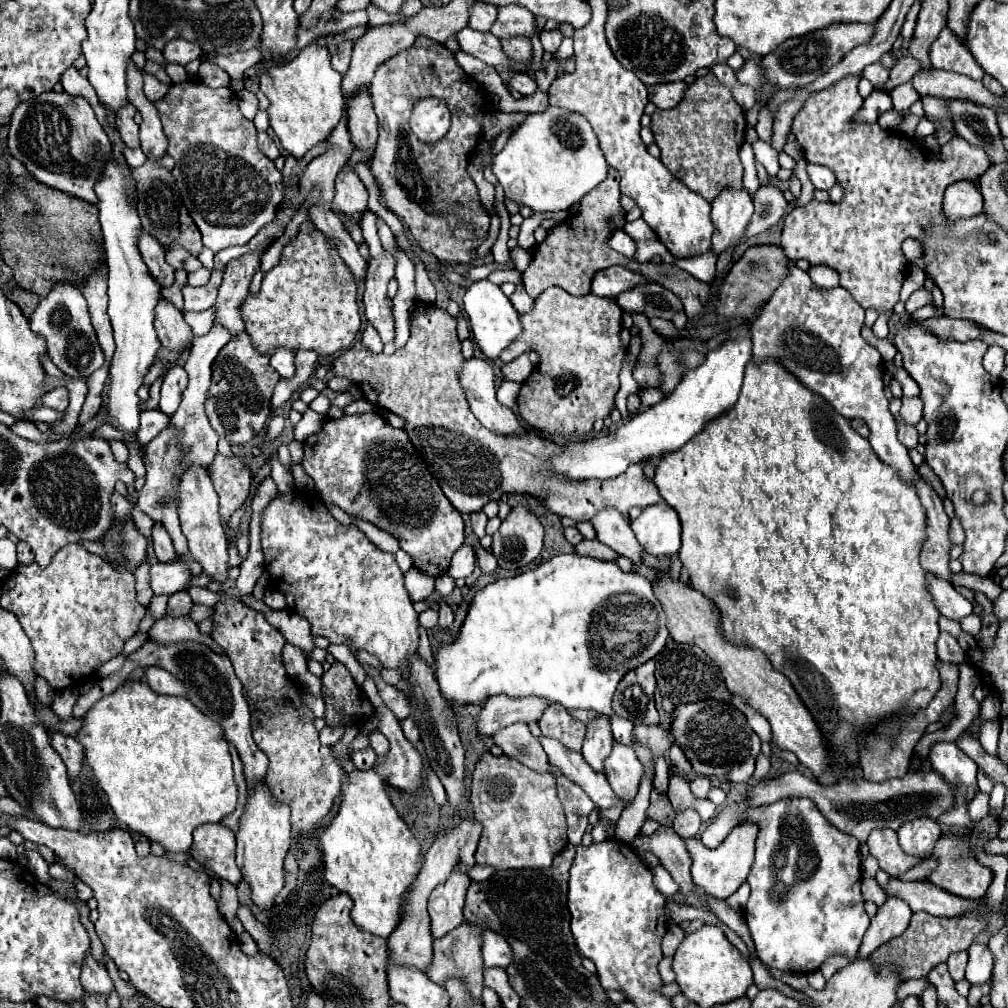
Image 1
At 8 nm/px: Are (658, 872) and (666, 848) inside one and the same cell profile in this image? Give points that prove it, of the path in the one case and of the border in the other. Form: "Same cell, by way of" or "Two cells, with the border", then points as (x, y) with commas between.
Two cells, with the border (662, 864), (670, 872), (670, 875), (672, 875), (674, 881), (676, 881), (677, 886), (680, 886), (680, 890)

